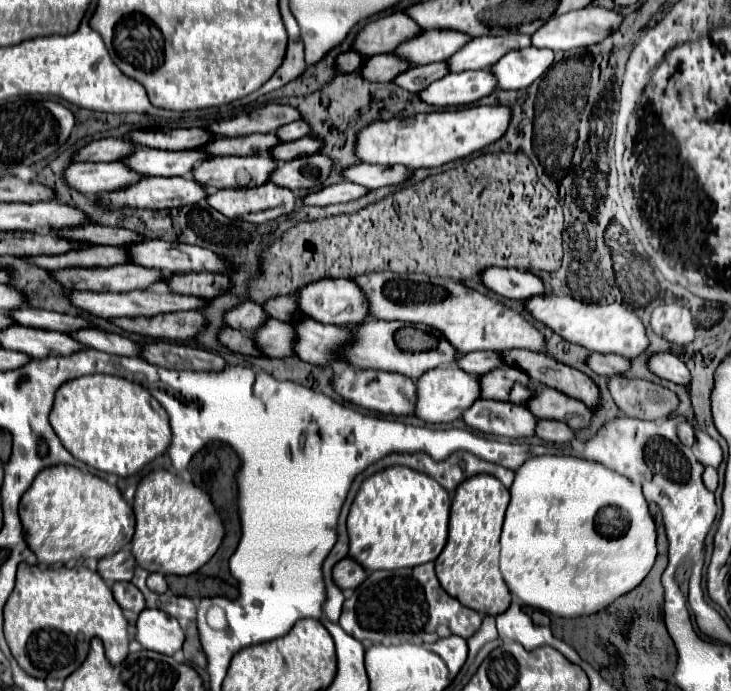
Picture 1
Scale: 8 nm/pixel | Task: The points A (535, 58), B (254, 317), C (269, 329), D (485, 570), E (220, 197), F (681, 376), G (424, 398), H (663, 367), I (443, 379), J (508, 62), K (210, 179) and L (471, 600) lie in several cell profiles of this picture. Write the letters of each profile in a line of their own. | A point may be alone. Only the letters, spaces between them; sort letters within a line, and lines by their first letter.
A J
B
C
D L
E
F H
G I
K

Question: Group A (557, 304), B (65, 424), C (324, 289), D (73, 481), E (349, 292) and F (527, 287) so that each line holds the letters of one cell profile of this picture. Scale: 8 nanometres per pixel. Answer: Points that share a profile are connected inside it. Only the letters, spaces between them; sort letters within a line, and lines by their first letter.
A
B
C E
D
F

